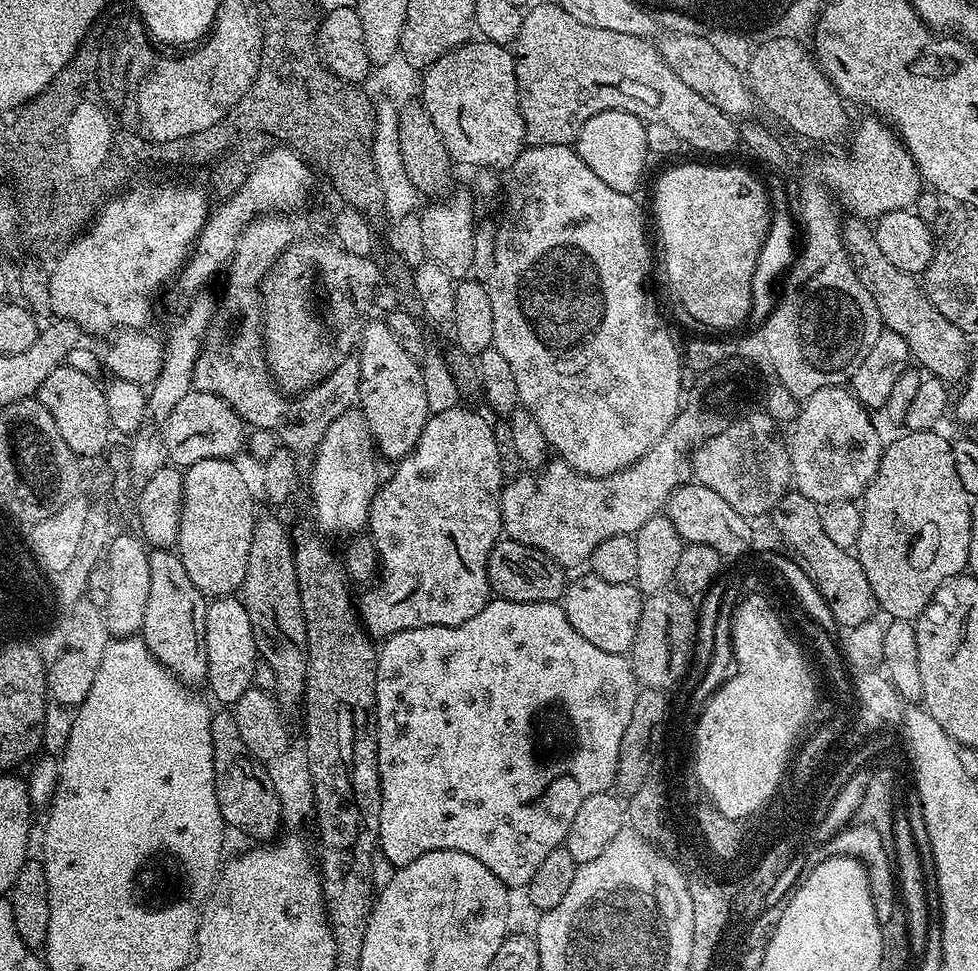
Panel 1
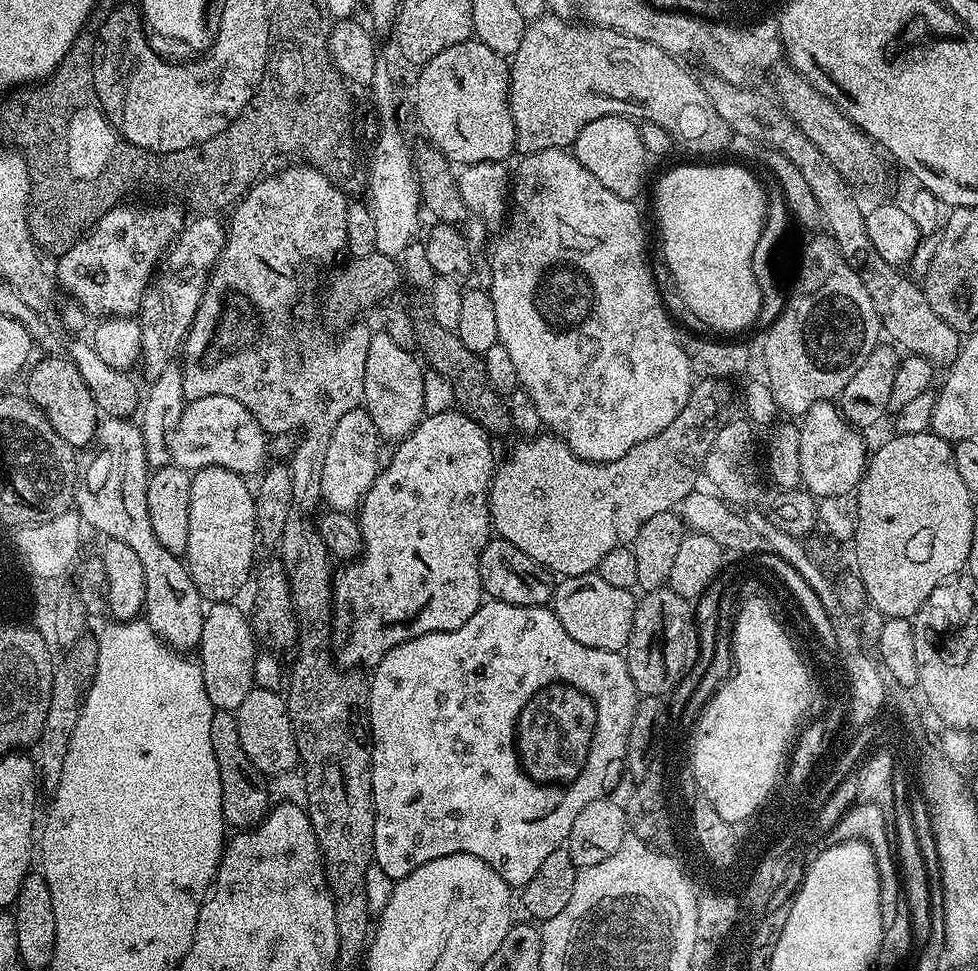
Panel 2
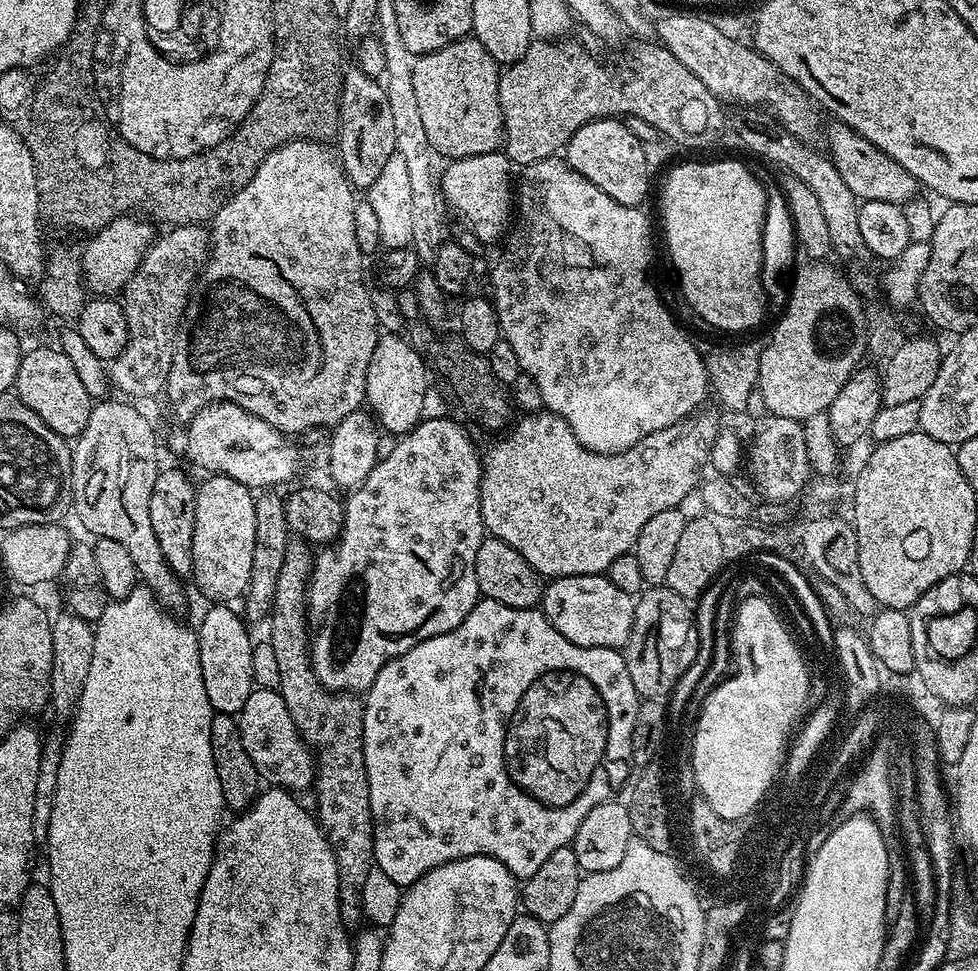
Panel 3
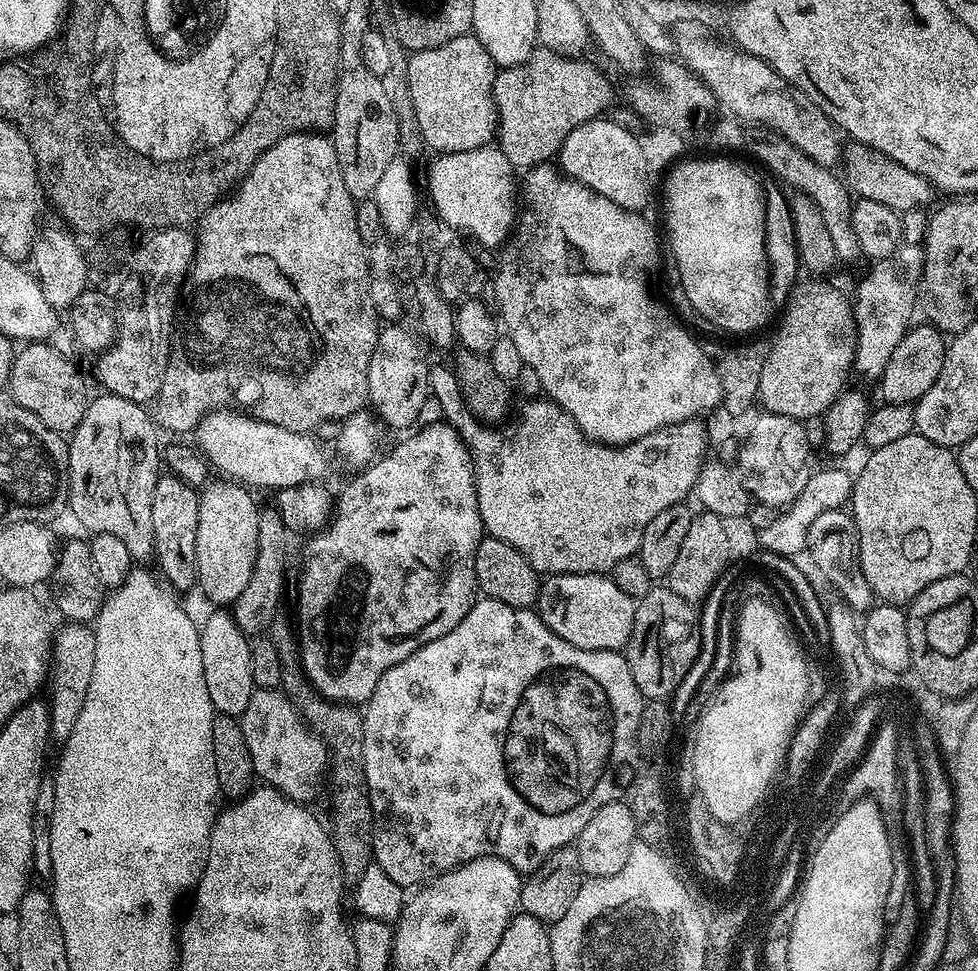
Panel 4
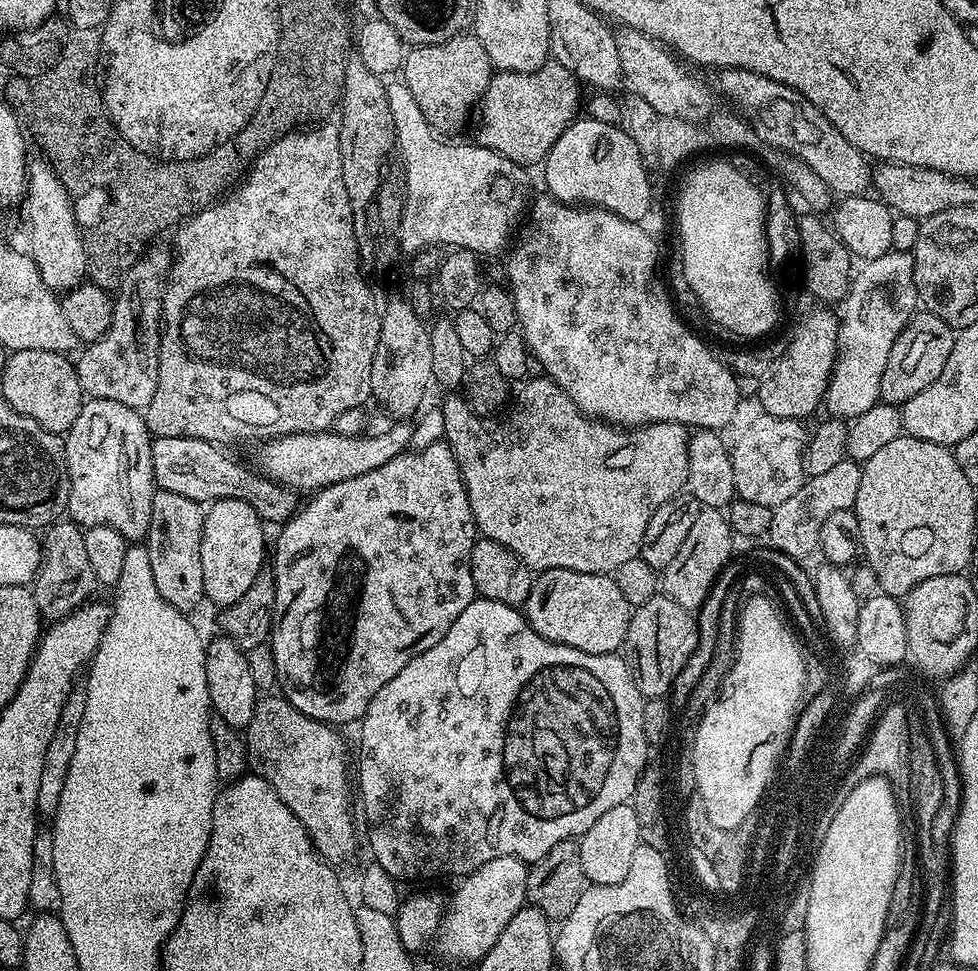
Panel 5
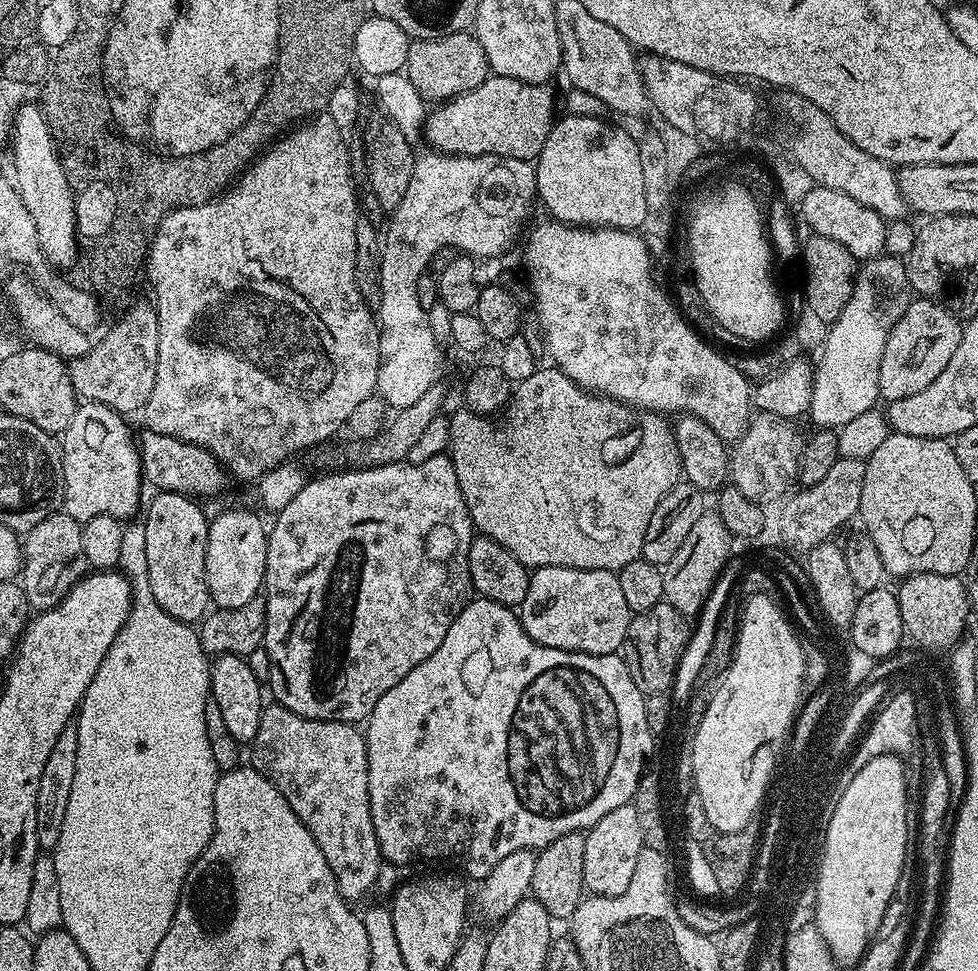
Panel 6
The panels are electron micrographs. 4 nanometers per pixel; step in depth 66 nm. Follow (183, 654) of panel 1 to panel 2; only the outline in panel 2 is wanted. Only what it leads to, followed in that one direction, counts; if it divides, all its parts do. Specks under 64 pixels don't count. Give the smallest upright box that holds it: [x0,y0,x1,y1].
[75,419,206,653]

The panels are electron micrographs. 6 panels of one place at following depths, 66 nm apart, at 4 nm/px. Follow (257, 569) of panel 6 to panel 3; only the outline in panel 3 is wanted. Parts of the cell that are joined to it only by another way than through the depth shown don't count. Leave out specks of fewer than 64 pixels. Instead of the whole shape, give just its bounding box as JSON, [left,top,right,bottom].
[191,474,254,602]

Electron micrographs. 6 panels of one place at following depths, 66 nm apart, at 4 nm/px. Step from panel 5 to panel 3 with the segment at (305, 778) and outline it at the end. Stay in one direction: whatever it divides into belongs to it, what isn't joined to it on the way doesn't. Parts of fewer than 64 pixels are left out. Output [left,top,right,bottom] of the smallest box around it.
[238,687,316,794]

